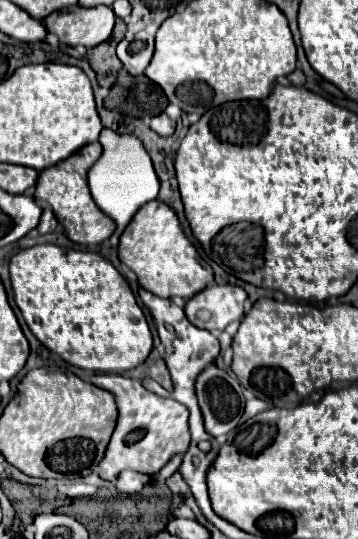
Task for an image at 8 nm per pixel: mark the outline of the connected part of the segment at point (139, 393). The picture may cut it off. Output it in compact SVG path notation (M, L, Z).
M93 374L91 382L103 390L113 392L119 408L117 428L107 446L105 458L101 460L101 478L115 480L121 470L137 470L143 474L157 474L173 454L183 454L189 446L187 408L173 398L159 398L157 394L143 388L139 380L123 378L117 374Z

